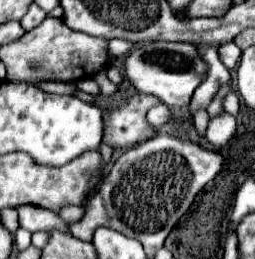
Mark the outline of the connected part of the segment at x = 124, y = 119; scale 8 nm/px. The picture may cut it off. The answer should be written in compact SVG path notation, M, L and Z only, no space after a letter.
M133 95L125 103L103 103L105 111L105 135L103 141L111 147L129 147L151 139L153 127L147 123L147 111L157 105L159 99L153 95Z

